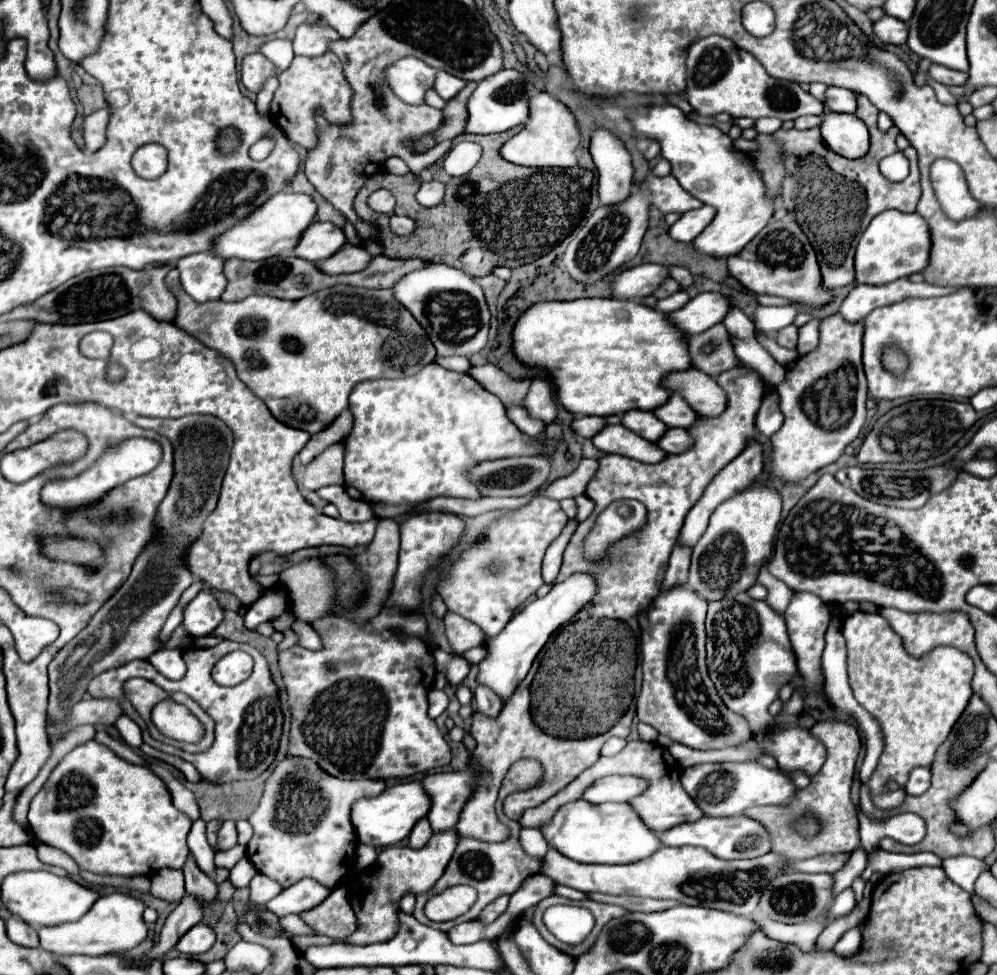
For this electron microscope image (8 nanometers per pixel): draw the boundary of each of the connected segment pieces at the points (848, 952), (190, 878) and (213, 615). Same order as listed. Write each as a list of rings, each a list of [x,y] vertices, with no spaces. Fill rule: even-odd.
[[[852,928],[848,930],[834,946],[834,952],[836,956],[840,958],[852,958],[858,954],[858,948],[860,948],[860,930],[858,928]]]
[[[188,856],[182,872],[184,872],[184,878],[186,878],[186,892],[188,892],[188,894],[196,894],[196,896],[202,898],[204,902],[210,902],[210,900],[216,898],[218,886],[214,884],[214,880],[212,880],[210,876],[206,876],[206,874],[198,868],[198,864],[194,862],[192,856]]]
[[[202,590],[184,610],[184,626],[194,638],[212,634],[224,618],[224,608],[210,590]]]

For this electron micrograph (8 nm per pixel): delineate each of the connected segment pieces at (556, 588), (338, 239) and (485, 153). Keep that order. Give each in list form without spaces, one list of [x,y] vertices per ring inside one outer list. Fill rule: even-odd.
[[[578,572],[578,574],[572,574],[570,578],[566,578],[564,582],[554,584],[552,590],[544,598],[536,598],[534,602],[530,602],[520,614],[516,614],[504,626],[504,630],[498,636],[494,636],[486,642],[486,648],[490,654],[486,660],[482,660],[478,664],[480,666],[478,684],[486,684],[502,700],[510,698],[510,694],[526,678],[534,658],[544,648],[544,644],[548,642],[552,632],[556,632],[562,624],[570,622],[586,604],[590,604],[596,590],[598,590],[598,582],[594,580],[594,576]]]
[[[314,222],[306,230],[306,236],[302,236],[294,254],[310,262],[320,262],[326,260],[326,256],[336,254],[344,244],[346,244],[346,236],[342,228],[330,222]]]
[[[518,128],[502,134],[458,136],[454,142],[460,142],[460,140],[478,142],[482,146],[482,158],[470,170],[470,174],[460,178],[448,176],[442,168],[442,160],[438,160],[436,164],[432,164],[420,174],[420,182],[440,180],[446,184],[444,202],[440,202],[434,208],[424,208],[416,202],[418,182],[414,174],[394,176],[384,172],[364,184],[364,188],[356,196],[354,210],[358,212],[358,216],[362,216],[362,220],[378,224],[380,244],[386,246],[388,258],[400,258],[400,260],[420,258],[426,262],[440,262],[440,264],[460,268],[474,278],[492,274],[496,266],[518,268],[518,266],[530,264],[540,256],[548,254],[556,244],[560,244],[566,236],[570,236],[570,232],[580,224],[580,220],[584,218],[584,200],[586,200],[586,210],[590,204],[594,174],[586,170],[586,178],[584,178],[584,168],[574,166],[570,168],[570,180],[568,180],[568,170],[564,168],[526,168],[526,166],[516,166],[506,162],[500,156],[498,148],[516,132]],[[464,182],[476,184],[476,194],[470,196],[468,200],[460,200],[456,194],[460,184]],[[378,188],[386,188],[394,194],[396,198],[394,214],[404,214],[418,222],[418,230],[414,234],[404,238],[396,236],[390,230],[388,214],[380,214],[368,208],[366,200]],[[484,198],[486,198],[486,220],[484,220]]]

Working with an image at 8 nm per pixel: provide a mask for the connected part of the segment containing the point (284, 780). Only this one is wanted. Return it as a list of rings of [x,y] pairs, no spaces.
[[[286,756],[276,770],[272,772],[270,780],[266,782],[264,796],[250,816],[250,824],[254,828],[254,836],[246,846],[248,854],[264,854],[260,862],[252,859],[260,873],[280,882],[283,888],[288,888],[305,877],[314,878],[324,886],[336,886],[354,866],[354,852],[356,852],[356,834],[350,822],[352,804],[366,796],[378,796],[386,788],[384,780],[338,780],[316,768],[312,760],[300,760],[296,756]]]

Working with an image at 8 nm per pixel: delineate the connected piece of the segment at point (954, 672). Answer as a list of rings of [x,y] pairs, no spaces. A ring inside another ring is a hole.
[[[878,612],[846,616],[844,638],[848,648],[848,682],[854,698],[880,722],[884,732],[884,752],[868,780],[872,800],[880,808],[894,808],[904,800],[904,786],[910,772],[916,766],[932,764],[936,748],[946,740],[954,722],[966,708],[974,662],[970,656],[950,646],[936,646],[921,658],[910,656],[904,650],[902,638]],[[890,780],[900,784],[898,792],[886,788]]]

